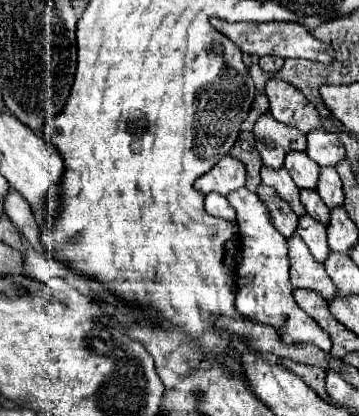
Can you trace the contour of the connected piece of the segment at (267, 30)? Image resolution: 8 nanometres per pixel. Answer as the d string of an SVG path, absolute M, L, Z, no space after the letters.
M212 17L210 23L214 29L218 29L222 35L226 35L232 43L236 43L242 53L248 53L248 55L256 55L256 57L276 55L282 59L300 57L300 59L310 59L310 61L320 61L320 63L330 63L334 59L334 51L330 49L330 45L314 39L306 31L306 27L302 27L298 23L278 23L278 21L272 21L272 23L228 23L228 21L222 21L216 17Z

